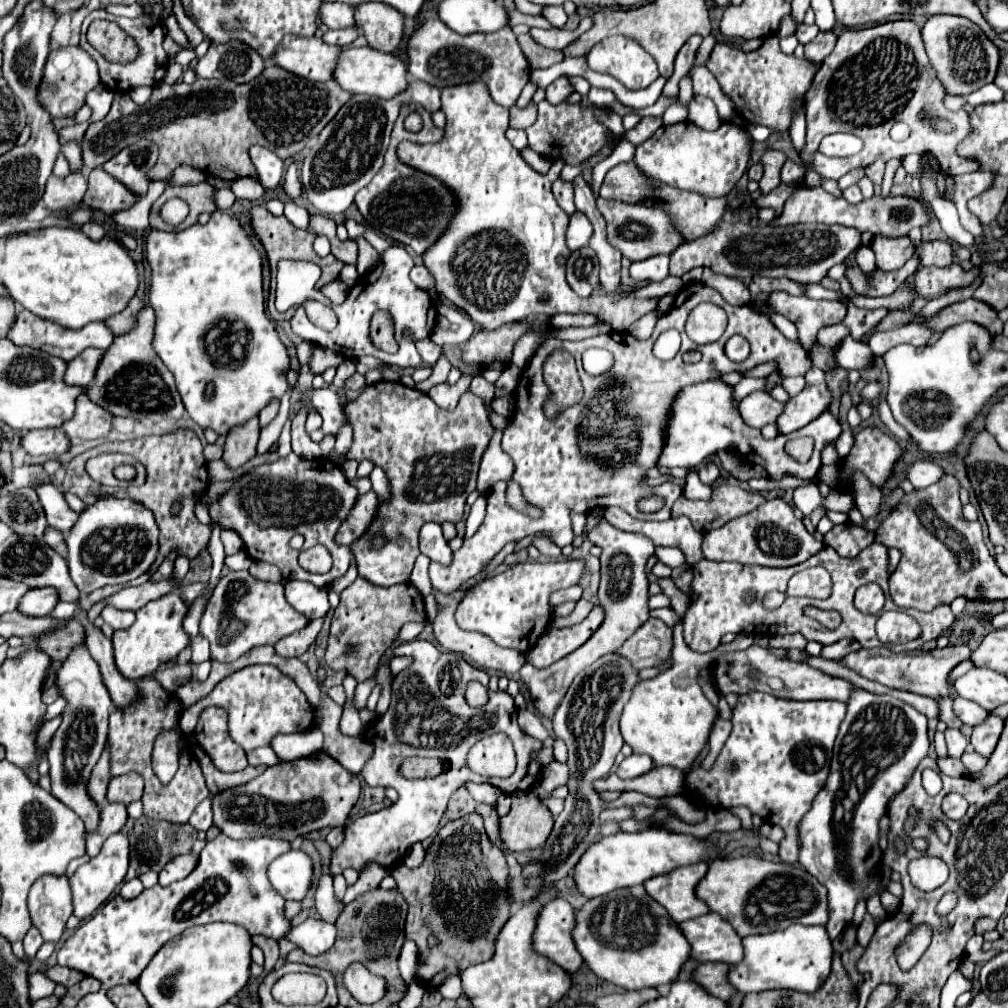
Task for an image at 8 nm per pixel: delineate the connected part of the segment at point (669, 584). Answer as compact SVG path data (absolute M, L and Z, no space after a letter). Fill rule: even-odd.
M656 578L656 582L662 586L662 592L670 598L670 606L678 612L678 616L684 614L684 608L688 608L688 596L670 580L670 578Z

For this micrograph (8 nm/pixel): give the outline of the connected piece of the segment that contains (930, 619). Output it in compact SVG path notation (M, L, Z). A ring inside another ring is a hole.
M938 606L932 612L918 612L918 610L908 610L908 614L912 618L916 618L922 626L922 636L920 640L908 642L908 644L900 644L900 646L890 646L890 648L900 648L900 650L918 650L922 648L924 642L928 640L936 640L946 628L952 626L954 616L950 612L950 606Z

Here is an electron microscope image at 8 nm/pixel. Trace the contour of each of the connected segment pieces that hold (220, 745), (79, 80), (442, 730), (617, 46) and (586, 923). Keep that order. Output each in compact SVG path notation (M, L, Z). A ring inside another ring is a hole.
M206 708L198 720L194 736L214 760L218 770L238 772L248 766L246 752L240 750L240 746L236 746L228 734L228 712L224 708Z
M66 46L60 50L52 50L44 64L42 80L38 86L38 102L52 118L70 118L74 116L86 102L86 94L100 84L98 66L90 58L86 50L80 46Z
M412 640L392 648L394 656L410 656L412 664L406 672L400 672L392 680L392 702L388 712L376 720L372 728L368 728L366 738L374 744L374 756L368 766L364 766L362 776L368 786L382 786L382 788L396 788L400 800L396 804L381 811L366 814L357 818L346 826L344 842L332 850L330 856L330 874L342 874L346 868L354 868L360 872L368 862L376 862L384 868L394 868L406 854L406 850L430 838L438 830L438 822L446 810L450 796L466 782L488 782L502 790L504 794L514 794L520 782L528 776L528 768L534 762L532 752L542 750L542 740L528 736L520 730L516 718L518 710L514 706L514 698L508 692L490 692L488 704L480 708L468 706L464 694L466 686L458 682L458 668L460 662L454 664L454 684L444 686L442 676L448 664L452 664L452 656L436 648L432 642L426 640ZM474 718L474 722L470 722ZM504 732L512 738L514 750L518 756L518 766L512 778L506 780L492 780L468 772L466 754L476 744L476 740ZM408 756L426 756L438 758L444 762L444 772L436 778L404 778L400 774L402 760Z
M610 36L598 42L588 54L588 64L596 72L618 78L632 90L646 88L658 78L652 56L634 38L626 36Z
M642 886L620 888L588 900L576 910L572 940L588 968L598 978L624 990L670 984L678 976L680 966L688 960L688 940L680 936L676 922L668 918L664 906L650 898Z

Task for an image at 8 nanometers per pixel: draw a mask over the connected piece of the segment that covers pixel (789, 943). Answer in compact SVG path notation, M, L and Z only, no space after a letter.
M792 924L788 930L776 930L760 936L748 936L742 940L744 958L738 964L730 964L728 982L742 994L764 992L774 988L792 988L800 992L818 990L832 966L832 942L824 926Z

